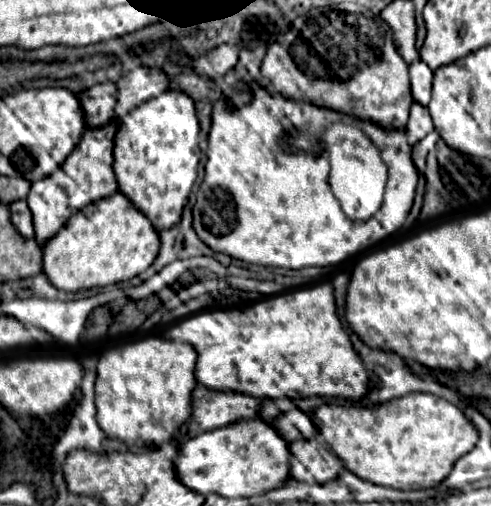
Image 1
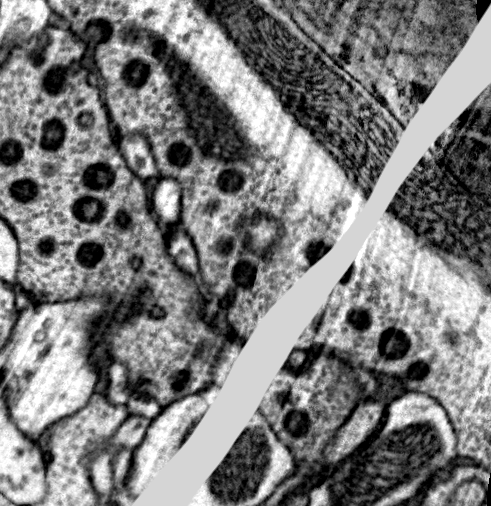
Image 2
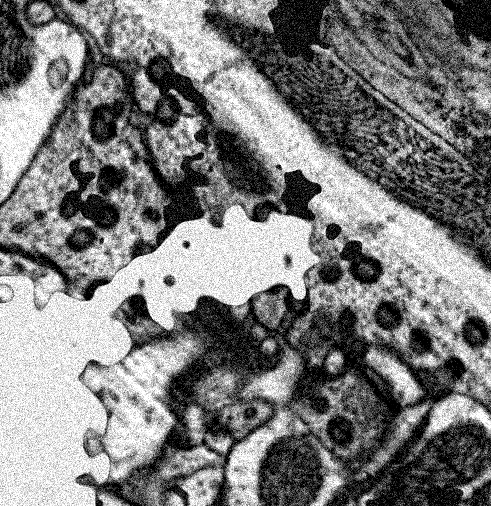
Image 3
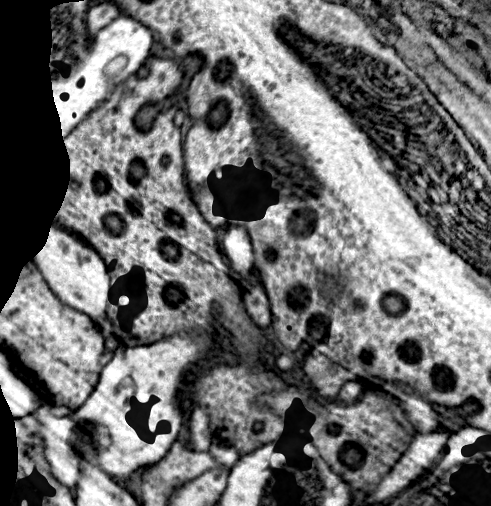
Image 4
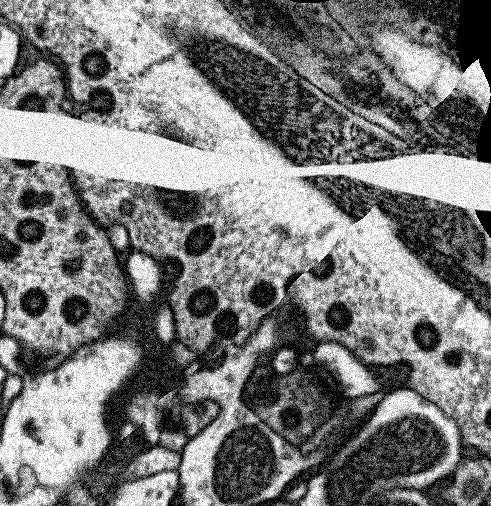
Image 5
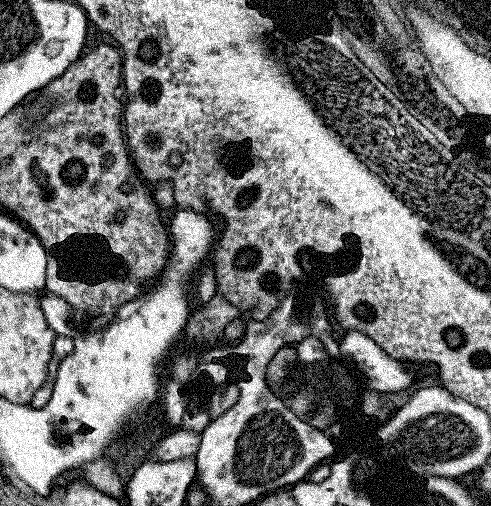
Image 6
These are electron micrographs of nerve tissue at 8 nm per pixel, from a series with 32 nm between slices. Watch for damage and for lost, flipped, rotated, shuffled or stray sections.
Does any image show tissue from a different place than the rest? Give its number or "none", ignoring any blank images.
1

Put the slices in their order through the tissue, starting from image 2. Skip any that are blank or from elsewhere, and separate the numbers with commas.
2, 4, 3, 5, 6

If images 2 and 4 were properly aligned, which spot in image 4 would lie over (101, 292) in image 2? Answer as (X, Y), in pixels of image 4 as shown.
(184, 335)

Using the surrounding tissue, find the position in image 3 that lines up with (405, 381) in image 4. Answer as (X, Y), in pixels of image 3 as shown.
(385, 347)

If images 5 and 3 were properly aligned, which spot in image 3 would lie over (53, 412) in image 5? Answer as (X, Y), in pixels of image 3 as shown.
(120, 391)

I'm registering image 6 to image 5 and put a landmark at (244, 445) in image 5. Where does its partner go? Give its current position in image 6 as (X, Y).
(266, 430)

